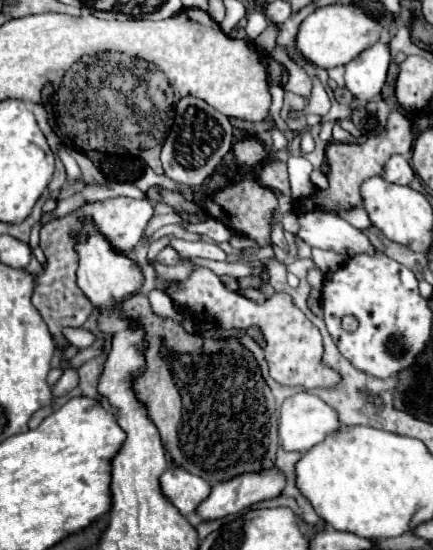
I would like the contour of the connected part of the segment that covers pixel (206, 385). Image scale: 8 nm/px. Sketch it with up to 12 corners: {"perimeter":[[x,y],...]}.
{"perimeter":[[145,295],[135,381],[173,463],[207,483],[273,469],[275,401],[237,339]]}

